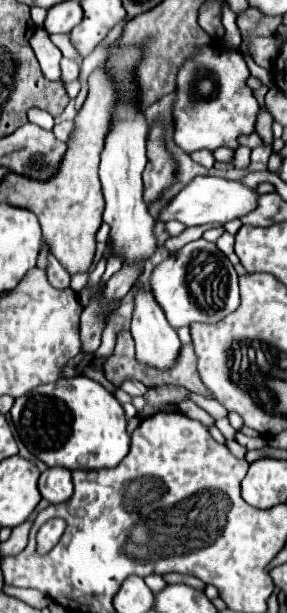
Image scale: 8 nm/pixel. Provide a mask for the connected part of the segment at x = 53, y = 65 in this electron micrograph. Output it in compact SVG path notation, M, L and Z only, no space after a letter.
M38 28L31 38L31 46L35 50L35 56L41 64L43 76L49 80L59 80L59 62L61 62L61 50L49 40L49 34L44 28Z

